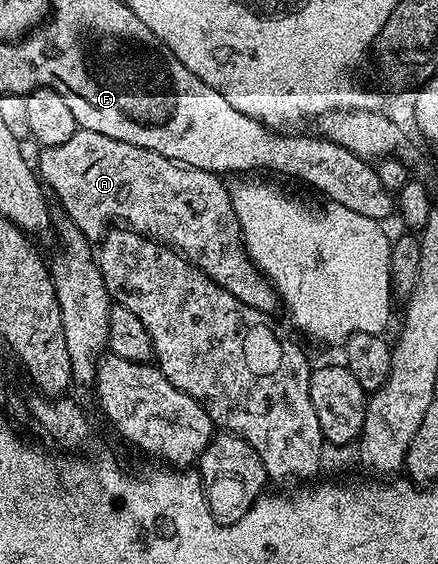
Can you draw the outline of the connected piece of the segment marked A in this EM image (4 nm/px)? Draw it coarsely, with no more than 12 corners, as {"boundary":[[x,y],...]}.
{"boundary":[[77,130],[36,166],[89,242],[119,222],[275,313],[217,173]]}

